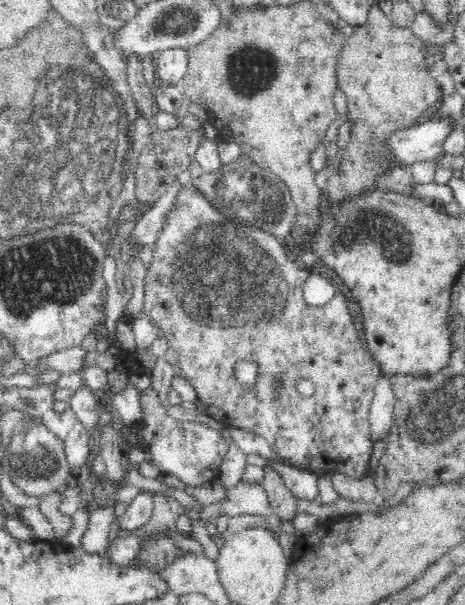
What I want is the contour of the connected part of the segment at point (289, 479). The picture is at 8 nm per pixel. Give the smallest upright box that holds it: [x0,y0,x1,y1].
[246,455,318,500]

